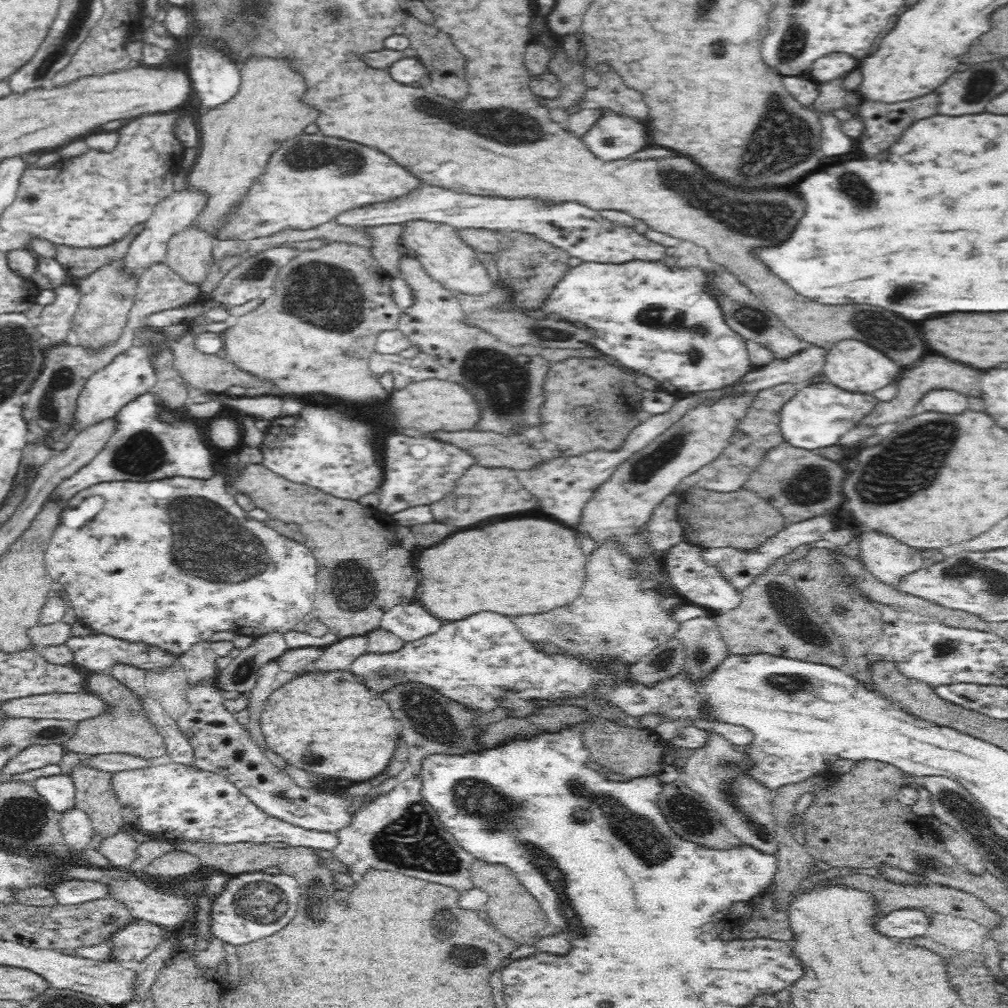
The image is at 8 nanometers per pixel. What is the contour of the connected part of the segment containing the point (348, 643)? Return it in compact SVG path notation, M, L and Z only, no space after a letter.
M366 635L342 637L324 647L324 654L313 664L322 671L346 670L358 656L366 654L366 649Z

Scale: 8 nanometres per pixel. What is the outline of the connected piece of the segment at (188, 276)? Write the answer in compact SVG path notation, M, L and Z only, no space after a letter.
M195 226L174 234L168 241L166 267L171 268L186 284L200 287L213 266L213 239Z

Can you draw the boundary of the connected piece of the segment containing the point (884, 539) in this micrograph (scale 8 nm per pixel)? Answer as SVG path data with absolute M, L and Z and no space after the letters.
M879 532L856 535L859 542L858 559L867 572L885 586L899 590L898 584L901 584L906 576L924 567L924 557L916 548L900 544Z

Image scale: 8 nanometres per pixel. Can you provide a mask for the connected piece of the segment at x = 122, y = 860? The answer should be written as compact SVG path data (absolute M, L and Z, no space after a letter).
M123 830L110 838L104 838L97 849L110 860L111 867L120 868L130 866L136 860L139 843L130 833Z

